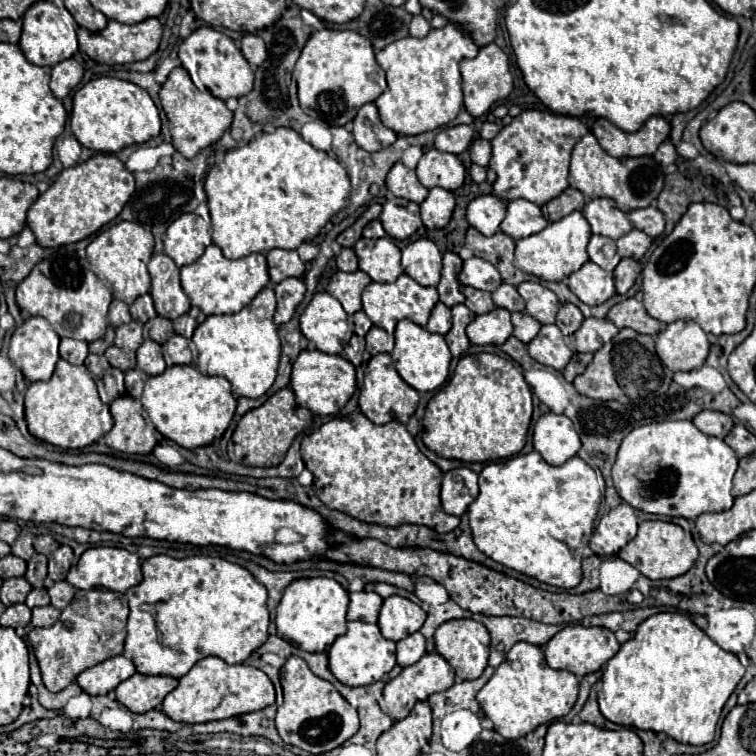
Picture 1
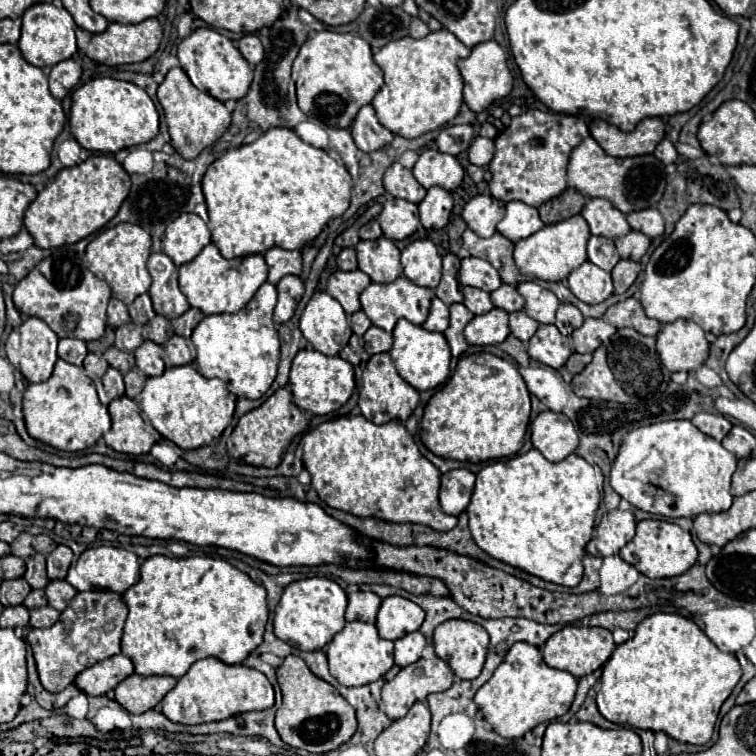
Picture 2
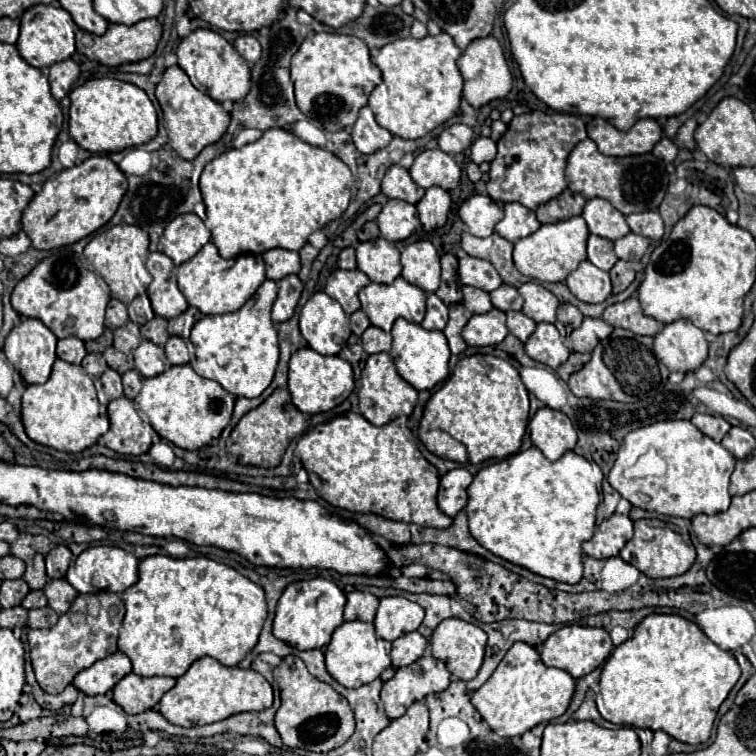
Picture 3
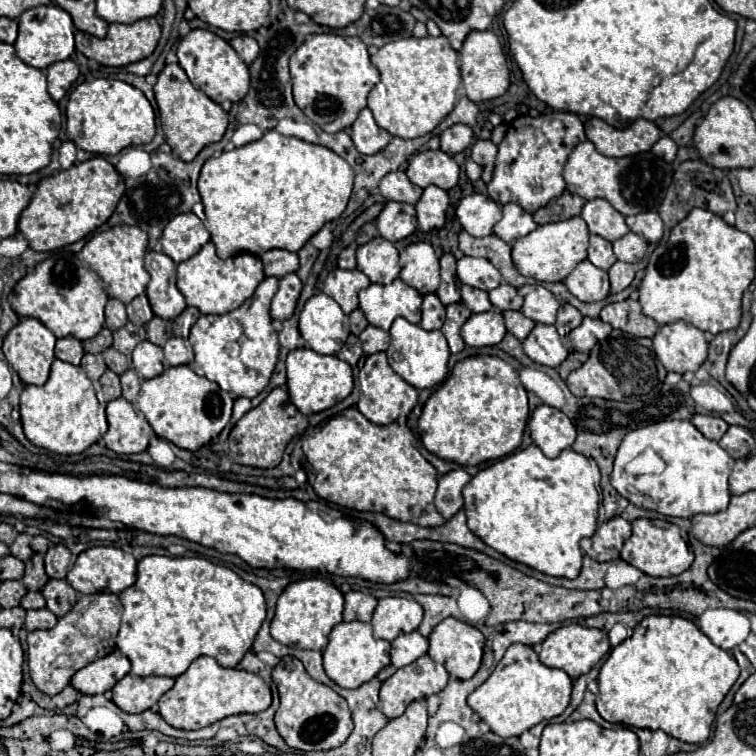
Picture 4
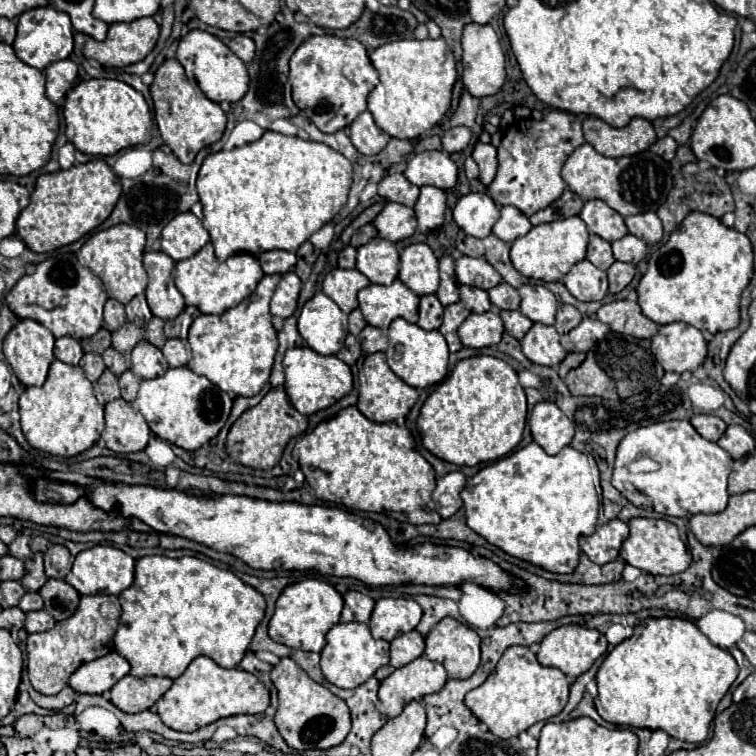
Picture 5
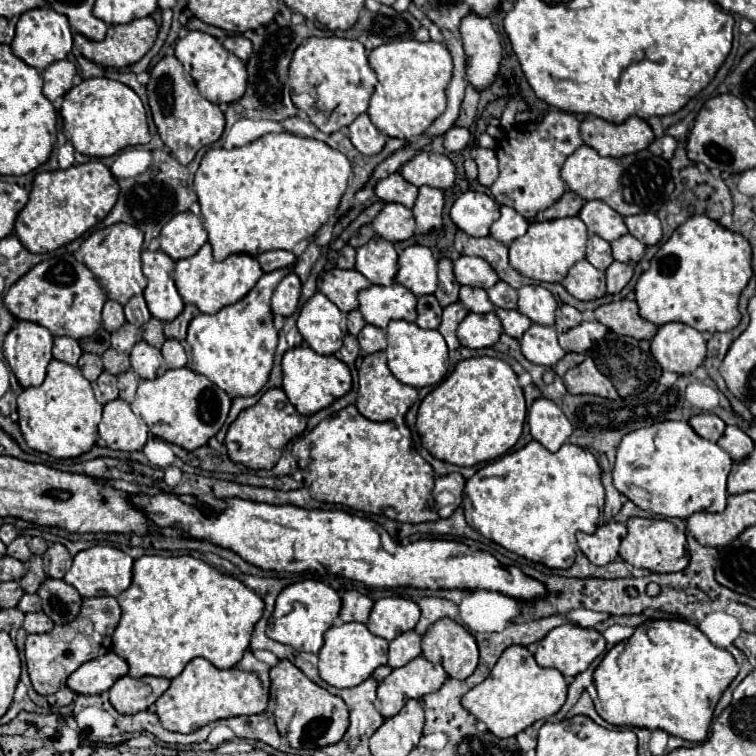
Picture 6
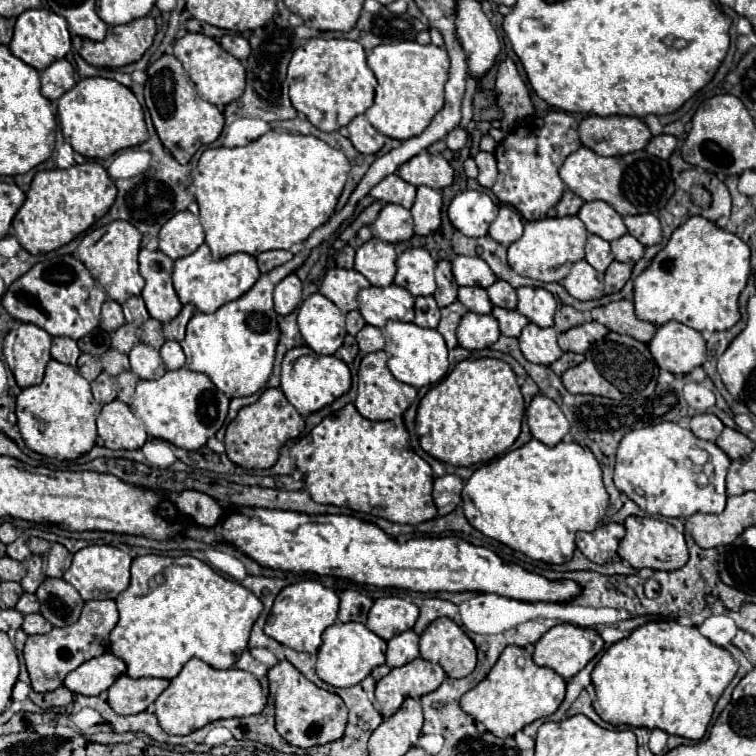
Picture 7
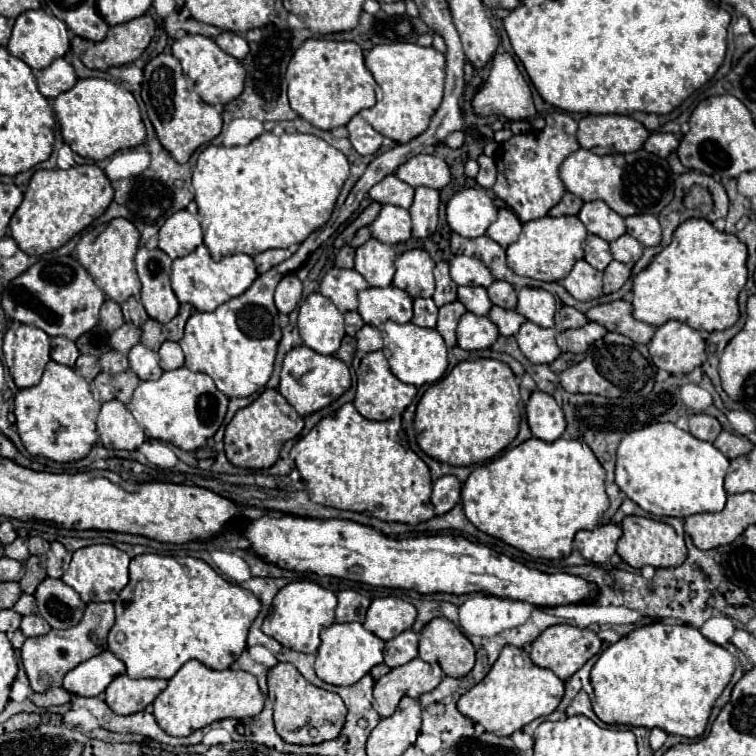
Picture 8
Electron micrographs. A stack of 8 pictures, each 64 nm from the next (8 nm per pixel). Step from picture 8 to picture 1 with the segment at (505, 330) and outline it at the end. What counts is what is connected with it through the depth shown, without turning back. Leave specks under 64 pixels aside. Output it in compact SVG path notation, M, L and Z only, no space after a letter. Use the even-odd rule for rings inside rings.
M524 312L512 314L512 326L514 326L514 336L524 344L530 344L540 332L540 322L536 322L532 316Z

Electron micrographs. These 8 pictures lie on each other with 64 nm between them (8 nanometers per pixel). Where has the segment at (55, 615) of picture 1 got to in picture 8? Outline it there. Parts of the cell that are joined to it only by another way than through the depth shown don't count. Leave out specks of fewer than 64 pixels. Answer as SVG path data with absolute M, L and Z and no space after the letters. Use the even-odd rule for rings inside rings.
M30 614L30 616L22 618L20 630L24 632L24 636L42 636L42 634L48 634L52 628L50 628L50 624L42 616Z

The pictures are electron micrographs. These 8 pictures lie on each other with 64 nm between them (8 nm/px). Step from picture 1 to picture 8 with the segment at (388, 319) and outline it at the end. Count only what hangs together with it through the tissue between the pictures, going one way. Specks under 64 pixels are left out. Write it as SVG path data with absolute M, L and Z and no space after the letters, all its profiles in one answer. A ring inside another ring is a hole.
M366 288L358 294L358 312L370 326L382 326L386 320L398 324L412 320L412 298L396 288Z

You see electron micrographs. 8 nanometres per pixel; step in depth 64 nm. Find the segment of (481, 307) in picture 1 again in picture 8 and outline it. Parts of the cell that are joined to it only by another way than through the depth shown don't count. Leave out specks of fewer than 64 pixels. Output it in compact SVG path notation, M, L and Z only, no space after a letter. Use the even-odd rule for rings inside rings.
M460 286L458 300L466 306L468 312L472 312L476 316L486 316L492 308L492 302L486 294L486 288L482 288L482 286Z

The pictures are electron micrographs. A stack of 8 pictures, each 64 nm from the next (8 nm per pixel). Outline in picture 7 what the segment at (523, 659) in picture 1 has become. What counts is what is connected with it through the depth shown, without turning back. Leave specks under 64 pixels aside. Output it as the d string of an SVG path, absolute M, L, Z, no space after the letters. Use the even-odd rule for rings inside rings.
M506 646L490 674L472 690L468 690L460 706L474 720L482 722L488 732L508 738L538 718L546 718L558 710L566 696L566 682L552 668L536 666L532 654L520 646Z

